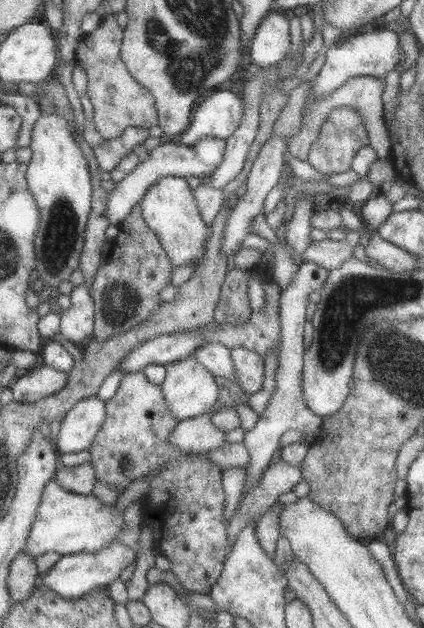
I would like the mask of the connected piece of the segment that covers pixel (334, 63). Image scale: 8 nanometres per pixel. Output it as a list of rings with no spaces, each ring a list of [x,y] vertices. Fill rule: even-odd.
[[[394,30],[373,31],[355,37],[344,39],[334,45],[327,53],[327,60],[315,80],[315,92],[313,92],[312,103],[316,104],[322,96],[327,96],[340,87],[343,87],[350,79],[357,76],[373,76],[385,80],[386,76],[394,70],[399,70],[401,65],[400,56],[404,54],[402,48],[401,34]]]

